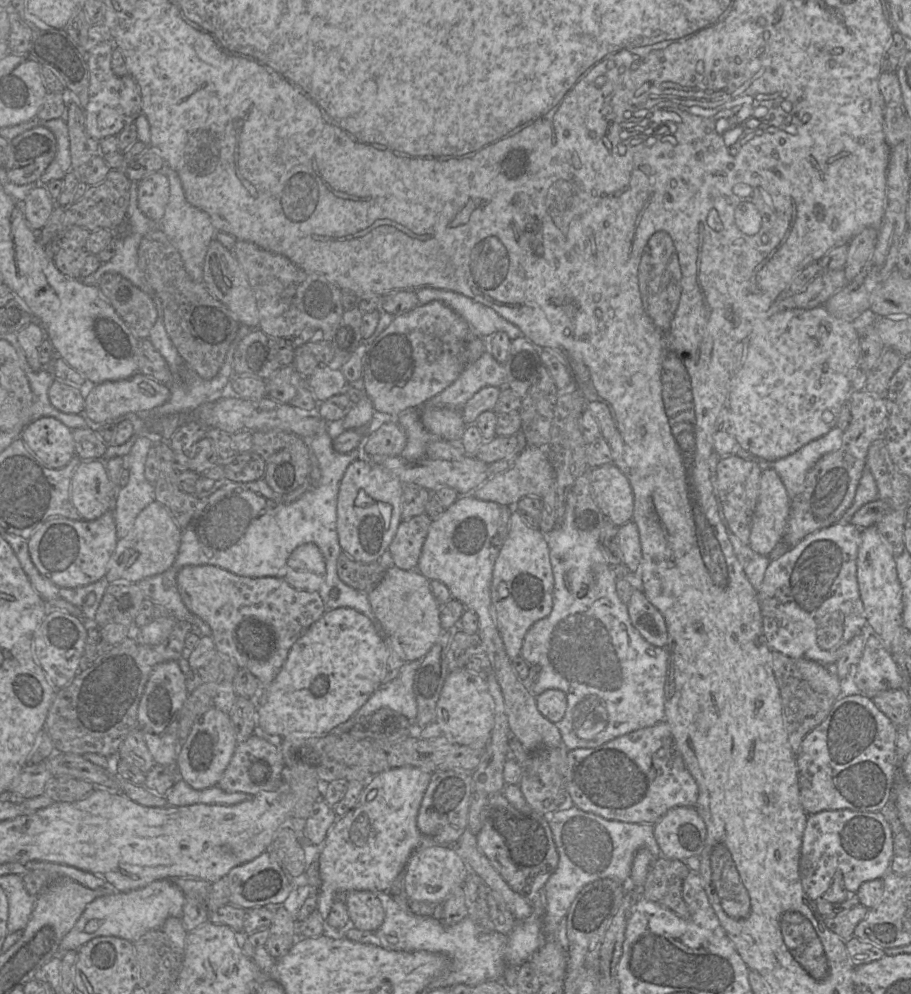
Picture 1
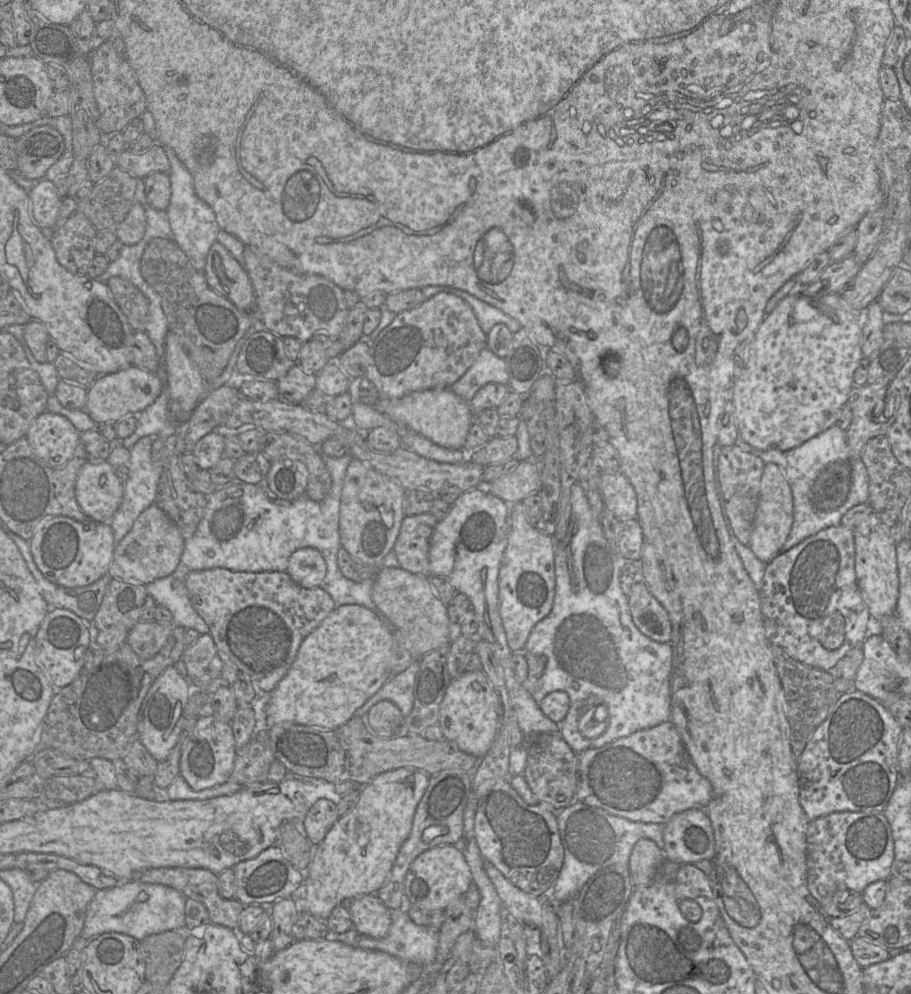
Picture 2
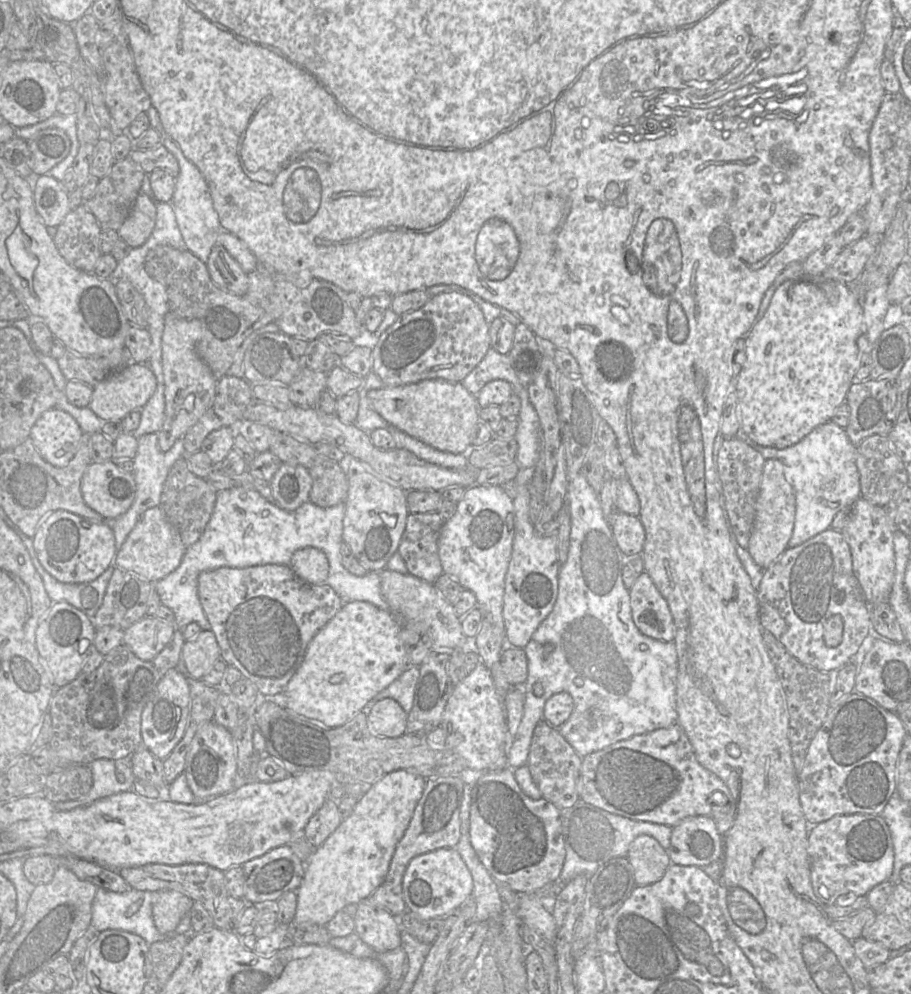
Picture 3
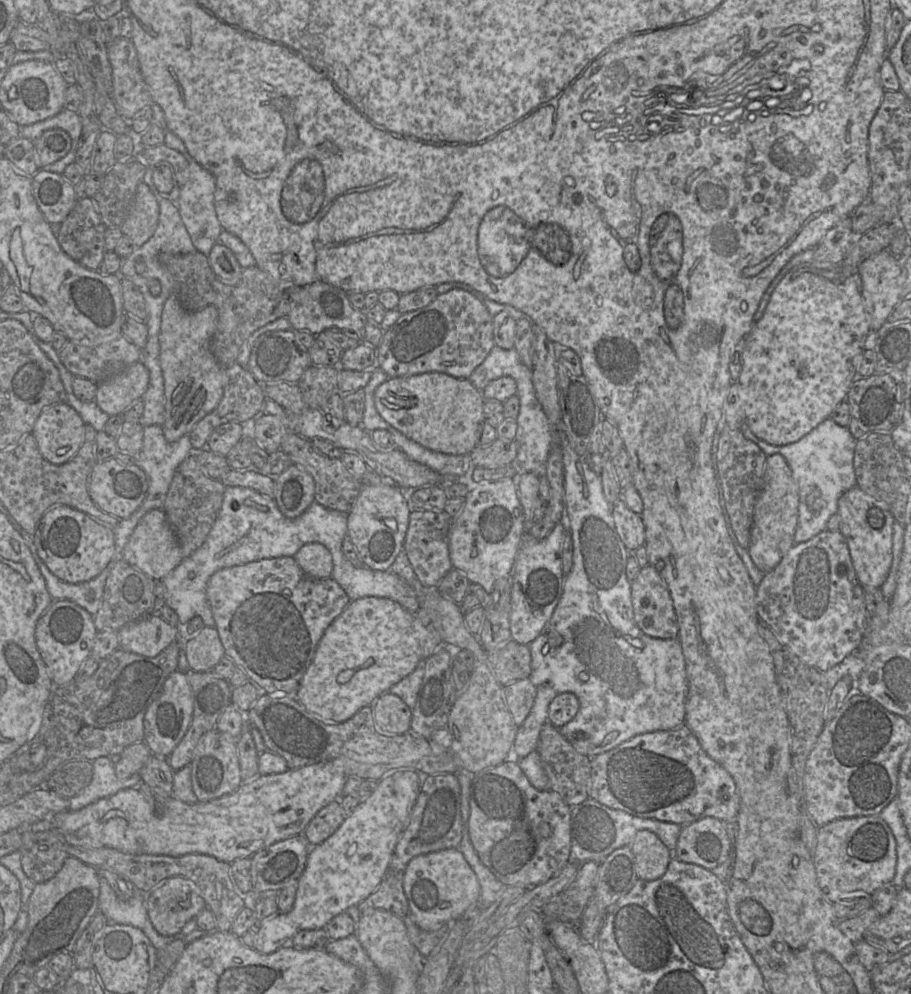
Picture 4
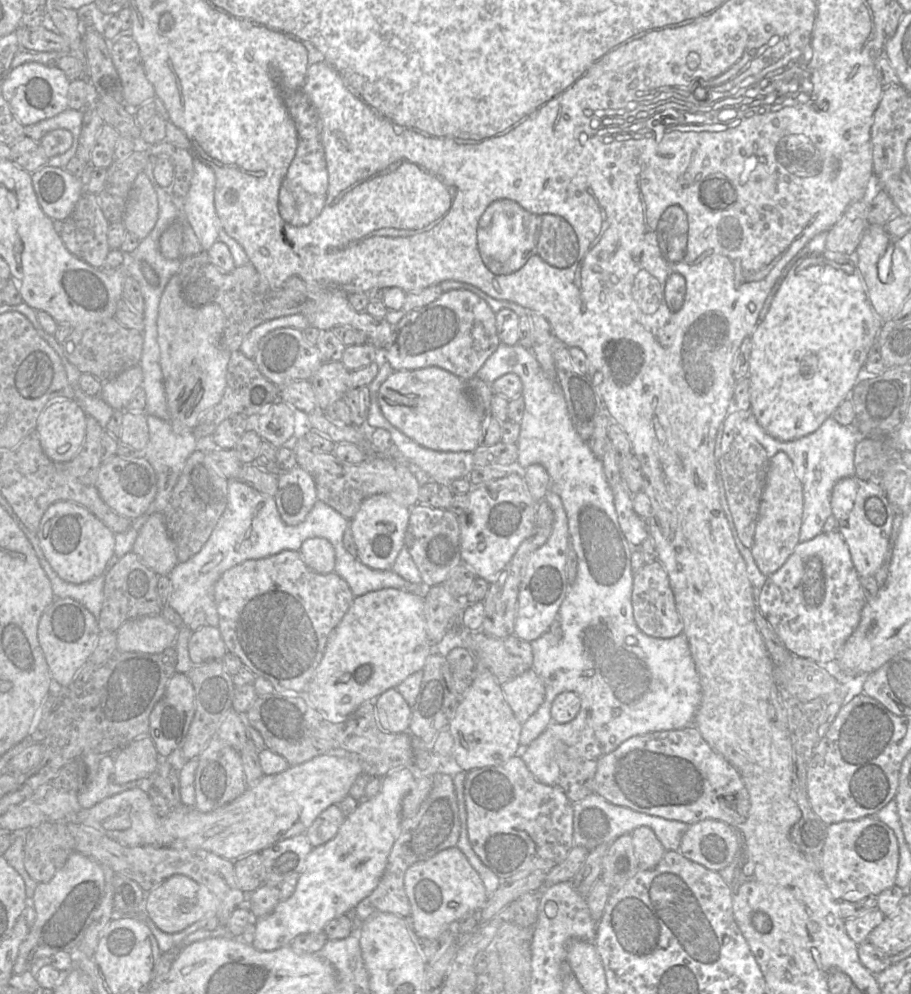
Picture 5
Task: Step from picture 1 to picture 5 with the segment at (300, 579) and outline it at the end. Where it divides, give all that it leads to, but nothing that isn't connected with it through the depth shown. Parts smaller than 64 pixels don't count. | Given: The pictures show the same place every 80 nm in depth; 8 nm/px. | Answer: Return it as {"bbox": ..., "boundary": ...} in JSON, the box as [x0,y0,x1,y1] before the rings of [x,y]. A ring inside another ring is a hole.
{"bbox":[299,538,335,574],"boundary":[[[326,538],[306,539],[299,551],[305,564],[313,571],[320,574],[328,574],[334,571],[335,549]]]}

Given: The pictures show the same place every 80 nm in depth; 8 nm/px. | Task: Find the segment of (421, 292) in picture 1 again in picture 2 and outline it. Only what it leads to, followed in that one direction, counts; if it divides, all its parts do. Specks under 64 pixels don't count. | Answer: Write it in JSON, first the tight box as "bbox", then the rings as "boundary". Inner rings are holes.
{"bbox":[421,286,522,334],"boundary":[[[427,286],[422,288],[421,291],[425,300],[430,299],[441,292],[452,293],[464,299],[471,306],[477,321],[485,334],[488,334],[492,327],[499,323],[505,324],[513,334],[522,328],[521,324],[516,319],[466,291],[448,286]]]}

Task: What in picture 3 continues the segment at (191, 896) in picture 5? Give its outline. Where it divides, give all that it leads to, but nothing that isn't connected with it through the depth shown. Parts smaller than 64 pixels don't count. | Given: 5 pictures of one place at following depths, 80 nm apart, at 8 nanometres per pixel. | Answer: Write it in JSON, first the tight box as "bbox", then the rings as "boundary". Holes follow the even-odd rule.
{"bbox":[152,890,194,935],"boundary":[[[173,890],[152,892],[152,917],[162,935],[172,935],[181,920],[189,914],[194,901]]]}

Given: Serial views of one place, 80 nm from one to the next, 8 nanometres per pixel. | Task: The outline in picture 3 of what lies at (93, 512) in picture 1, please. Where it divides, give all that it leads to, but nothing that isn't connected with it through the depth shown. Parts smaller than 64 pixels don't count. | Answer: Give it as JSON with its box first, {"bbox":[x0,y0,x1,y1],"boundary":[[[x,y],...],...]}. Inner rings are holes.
{"bbox":[81,460,136,519],"boundary":[[[113,460],[91,463],[81,481],[85,503],[105,519],[116,519],[126,513],[136,490],[133,472],[123,471]]]}

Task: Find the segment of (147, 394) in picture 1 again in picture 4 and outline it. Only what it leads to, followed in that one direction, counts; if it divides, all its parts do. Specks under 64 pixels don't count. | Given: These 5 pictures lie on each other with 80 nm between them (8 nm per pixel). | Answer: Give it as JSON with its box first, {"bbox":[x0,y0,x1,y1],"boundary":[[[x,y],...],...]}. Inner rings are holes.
{"bbox":[95,359,150,416],"boundary":[[[141,359],[98,384],[95,402],[110,416],[122,414],[133,401],[143,397],[150,373]]]}

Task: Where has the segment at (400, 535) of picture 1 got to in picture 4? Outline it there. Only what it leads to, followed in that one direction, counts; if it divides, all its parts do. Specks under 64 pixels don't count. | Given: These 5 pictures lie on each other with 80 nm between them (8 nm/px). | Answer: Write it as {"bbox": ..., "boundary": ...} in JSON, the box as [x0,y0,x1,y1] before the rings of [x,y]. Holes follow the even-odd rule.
{"bbox":[404,509,453,587],"boundary":[[[412,509],[404,540],[404,550],[423,586],[437,587],[453,566],[449,551],[449,529],[452,517],[444,510]]]}

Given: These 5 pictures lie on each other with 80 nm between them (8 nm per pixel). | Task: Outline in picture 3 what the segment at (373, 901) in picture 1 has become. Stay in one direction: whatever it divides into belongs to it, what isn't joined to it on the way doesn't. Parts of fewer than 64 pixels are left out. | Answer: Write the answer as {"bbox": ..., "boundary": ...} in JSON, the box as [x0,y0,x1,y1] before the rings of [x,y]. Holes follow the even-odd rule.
{"bbox":[355,898,401,953],"boundary":[[[368,898],[357,904],[355,933],[375,952],[384,953],[401,944],[401,926],[388,910],[370,905]]]}

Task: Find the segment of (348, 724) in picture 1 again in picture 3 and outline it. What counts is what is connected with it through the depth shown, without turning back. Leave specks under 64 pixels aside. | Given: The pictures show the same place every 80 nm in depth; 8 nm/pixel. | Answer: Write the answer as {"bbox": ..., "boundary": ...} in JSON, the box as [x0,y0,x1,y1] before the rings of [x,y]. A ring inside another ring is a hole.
{"bbox":[362,665,420,714],"boundary":[[[420,665],[409,666],[404,670],[393,682],[391,682],[386,688],[377,693],[372,699],[370,699],[362,710],[367,714],[377,701],[383,698],[393,698],[397,700],[403,709],[409,713],[412,709],[415,697],[415,688],[417,680],[420,674]]]}

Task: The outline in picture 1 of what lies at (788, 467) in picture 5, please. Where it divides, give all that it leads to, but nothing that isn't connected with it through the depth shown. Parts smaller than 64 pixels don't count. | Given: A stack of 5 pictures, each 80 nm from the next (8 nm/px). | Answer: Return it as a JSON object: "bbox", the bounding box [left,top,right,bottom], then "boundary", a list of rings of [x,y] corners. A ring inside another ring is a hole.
{"bbox":[749,469,790,556],"boundary":[[[773,469],[762,471],[749,541],[749,546],[754,552],[768,556],[782,541],[790,503],[778,473]]]}

